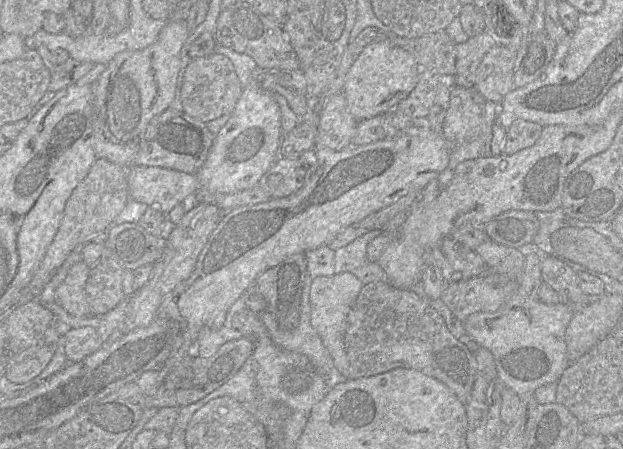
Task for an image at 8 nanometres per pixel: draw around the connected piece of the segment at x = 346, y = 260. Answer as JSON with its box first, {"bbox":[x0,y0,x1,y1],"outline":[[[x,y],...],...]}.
{"bbox":[334,230,386,285],"outline":[[[372,230],[357,238],[349,245],[335,251],[334,273],[349,272],[355,275],[363,285],[371,282],[386,282],[386,274],[378,262],[367,258],[367,246],[383,231]]]}

